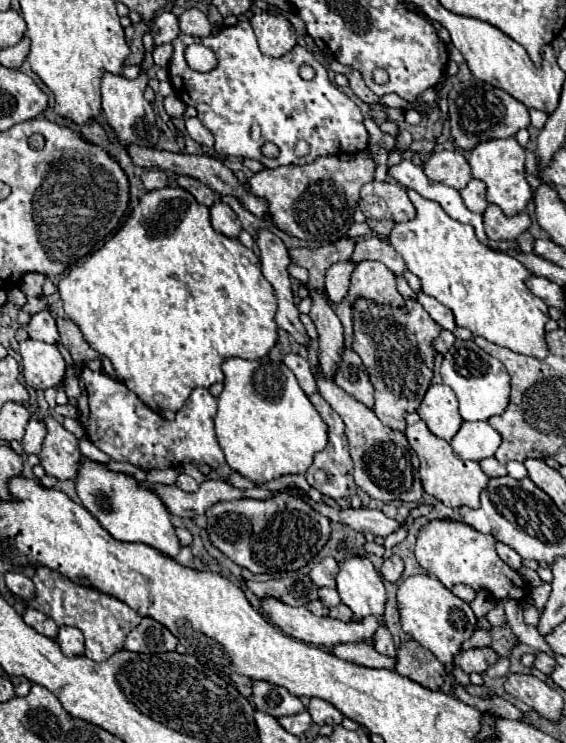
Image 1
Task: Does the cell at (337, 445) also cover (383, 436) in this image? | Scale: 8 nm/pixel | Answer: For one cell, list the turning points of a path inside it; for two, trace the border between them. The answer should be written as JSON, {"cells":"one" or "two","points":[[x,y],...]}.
{"cells":"two","points":[[317,392],[322,395],[344,422],[349,454],[353,461],[353,476],[357,487]]}

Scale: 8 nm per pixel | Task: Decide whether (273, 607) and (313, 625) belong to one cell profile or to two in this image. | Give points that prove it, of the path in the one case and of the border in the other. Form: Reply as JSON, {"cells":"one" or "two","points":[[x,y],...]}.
{"cells":"one","points":[[293,618]]}

